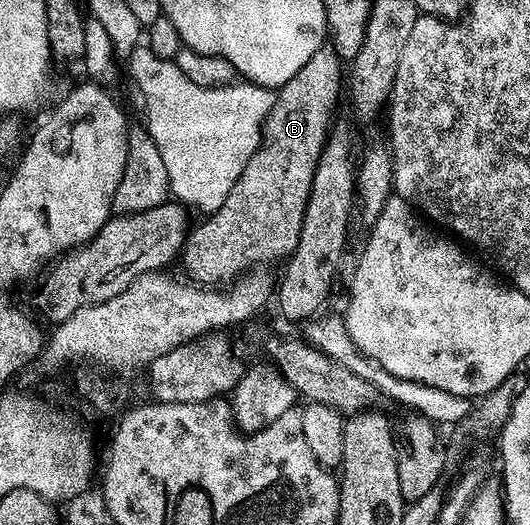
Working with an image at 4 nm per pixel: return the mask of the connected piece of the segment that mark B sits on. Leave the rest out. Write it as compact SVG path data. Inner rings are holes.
M324 44L313 52L313 56L309 56L305 68L301 68L301 72L293 76L293 80L278 87L275 103L271 105L267 121L263 123L263 140L259 143L259 150L253 154L249 164L245 164L245 172L241 172L237 184L233 184L229 196L225 196L221 208L206 215L202 219L204 222L196 230L194 227L183 242L181 262L183 260L183 270L192 283L223 288L246 275L252 268L258 267L255 266L258 262L282 263L290 258L301 236L301 224L313 184L313 172L317 172L323 145L327 142L333 125L331 113L334 112L335 101L339 98L339 81L342 83L344 78L344 63L330 45Z

